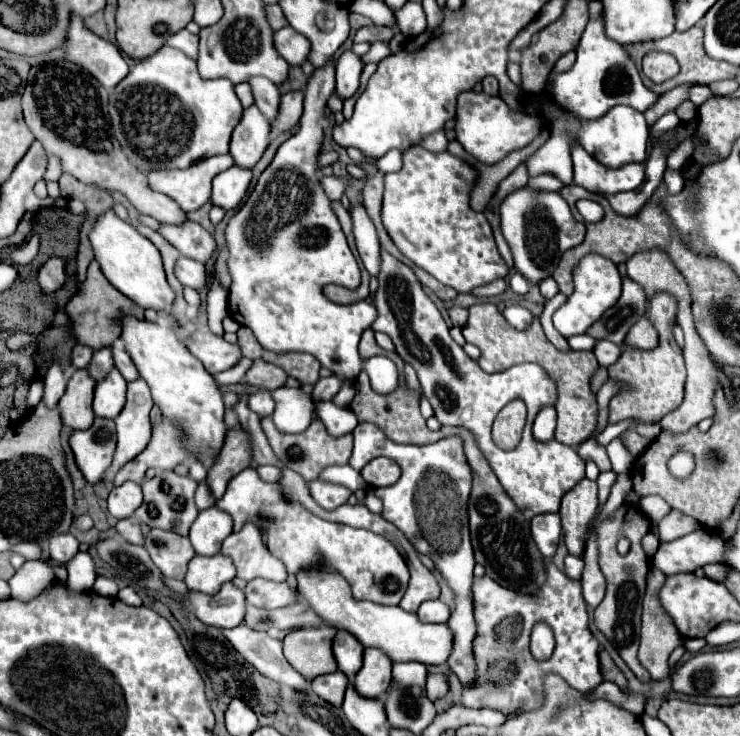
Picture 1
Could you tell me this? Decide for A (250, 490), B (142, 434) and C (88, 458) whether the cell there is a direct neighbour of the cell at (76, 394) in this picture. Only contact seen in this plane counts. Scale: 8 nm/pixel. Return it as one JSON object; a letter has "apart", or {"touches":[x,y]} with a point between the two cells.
{"A":"apart","B":"apart","C":{"touches":[86,427]}}

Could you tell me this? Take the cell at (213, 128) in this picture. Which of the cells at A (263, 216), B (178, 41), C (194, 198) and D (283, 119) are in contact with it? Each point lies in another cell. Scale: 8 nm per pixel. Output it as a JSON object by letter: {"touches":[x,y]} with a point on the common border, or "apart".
{"A":"apart","B":{"touches":[181,51]},"C":{"touches":[190,165]},"D":"apart"}

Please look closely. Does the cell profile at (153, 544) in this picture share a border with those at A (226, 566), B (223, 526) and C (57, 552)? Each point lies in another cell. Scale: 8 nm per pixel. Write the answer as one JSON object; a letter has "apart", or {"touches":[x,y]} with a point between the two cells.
{"A":{"touches":[187,567]},"B":{"touches":[191,545]},"C":"apart"}

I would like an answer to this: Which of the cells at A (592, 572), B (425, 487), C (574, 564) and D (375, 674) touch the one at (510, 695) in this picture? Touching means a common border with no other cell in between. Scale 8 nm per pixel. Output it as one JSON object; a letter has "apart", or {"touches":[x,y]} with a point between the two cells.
{"A":{"touches":[582,594]},"B":{"touches":[474,637]},"C":{"touches":[569,576]},"D":"apart"}

